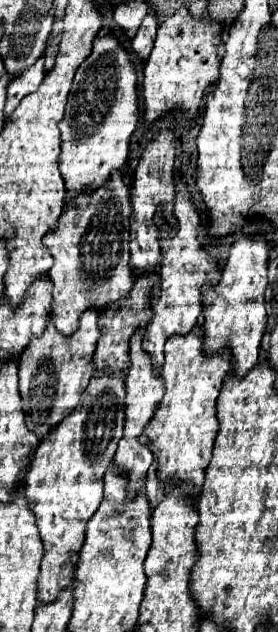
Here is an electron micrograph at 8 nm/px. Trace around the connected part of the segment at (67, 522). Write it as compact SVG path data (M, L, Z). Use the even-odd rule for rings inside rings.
M95 374L83 392L81 404L43 440L27 470L25 494L37 518L39 536L45 546L41 560L37 600L49 604L59 598L59 590L71 584L79 550L85 540L85 526L103 500L103 476L113 464L117 442L125 424L125 374Z

